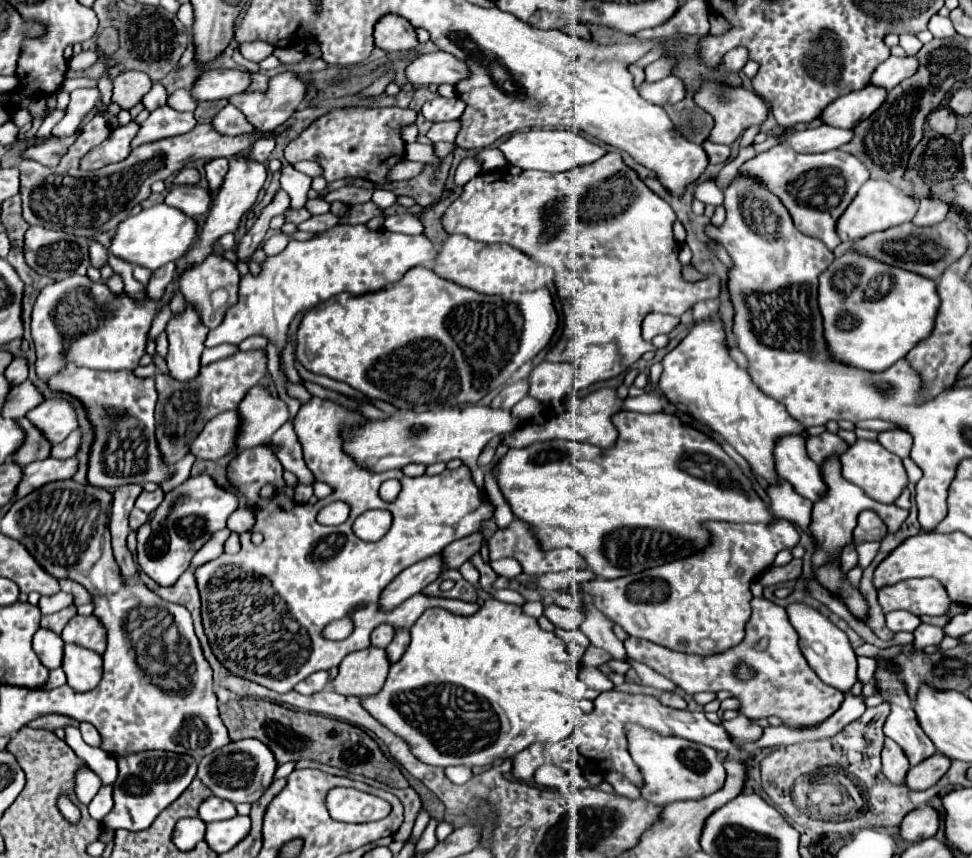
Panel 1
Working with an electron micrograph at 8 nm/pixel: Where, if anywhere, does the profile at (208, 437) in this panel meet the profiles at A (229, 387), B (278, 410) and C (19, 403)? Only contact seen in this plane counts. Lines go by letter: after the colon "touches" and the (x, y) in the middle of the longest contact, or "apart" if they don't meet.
A: touches (206, 424)
B: touches (240, 428)
C: apart

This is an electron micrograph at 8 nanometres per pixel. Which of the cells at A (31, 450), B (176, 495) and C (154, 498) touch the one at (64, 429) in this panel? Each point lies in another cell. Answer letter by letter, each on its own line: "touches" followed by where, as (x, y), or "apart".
A: touches (40, 429)
B: apart
C: apart

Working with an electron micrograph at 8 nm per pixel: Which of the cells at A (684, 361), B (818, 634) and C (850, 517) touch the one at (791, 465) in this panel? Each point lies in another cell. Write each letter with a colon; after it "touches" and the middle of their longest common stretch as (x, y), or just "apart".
A: touches (773, 449)
B: apart
C: touches (823, 482)

